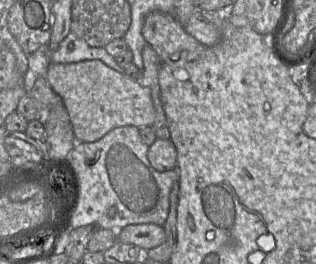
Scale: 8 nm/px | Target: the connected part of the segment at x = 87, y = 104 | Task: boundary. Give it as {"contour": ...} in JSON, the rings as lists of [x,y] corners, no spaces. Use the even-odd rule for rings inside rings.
{"contour":[[[100,60],[76,63],[50,63],[47,80],[62,98],[77,140],[95,142],[114,128],[122,126],[152,127],[155,109],[149,88],[121,74]]]}

